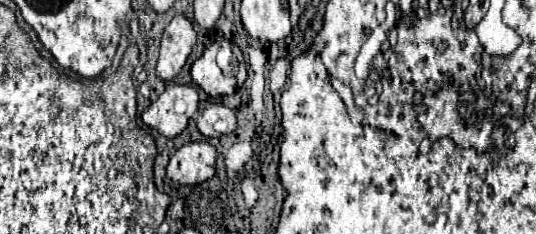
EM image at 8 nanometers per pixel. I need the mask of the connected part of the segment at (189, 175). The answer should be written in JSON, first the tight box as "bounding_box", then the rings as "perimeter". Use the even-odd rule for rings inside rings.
{"bounding_box":[167,143,217,185],"perimeter":[[[187,143],[171,157],[167,177],[181,185],[199,185],[215,175],[217,151],[209,143]]]}

